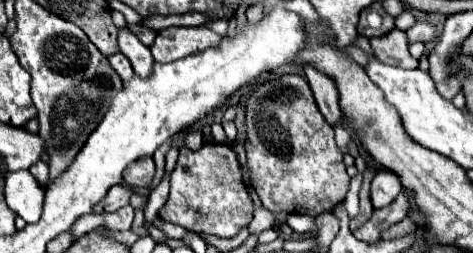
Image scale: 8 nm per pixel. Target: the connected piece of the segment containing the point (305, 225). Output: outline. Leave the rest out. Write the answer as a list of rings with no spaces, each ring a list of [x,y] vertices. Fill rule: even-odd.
[[[297,213],[297,215],[289,215],[287,225],[289,225],[295,233],[299,233],[299,235],[309,235],[309,233],[313,233],[313,229],[315,229],[315,219],[309,217],[309,215]]]

